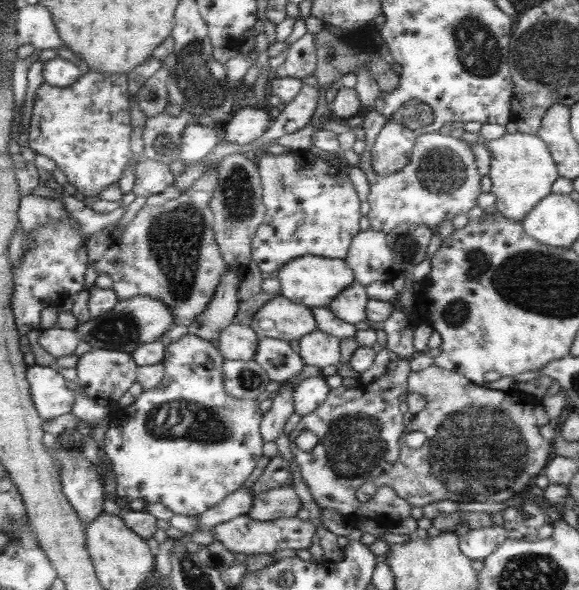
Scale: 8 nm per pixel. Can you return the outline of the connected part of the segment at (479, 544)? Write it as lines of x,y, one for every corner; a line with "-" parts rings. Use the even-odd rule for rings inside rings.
500,525
470,529
460,536
460,549
471,559
484,559
490,556
506,539
504,527

